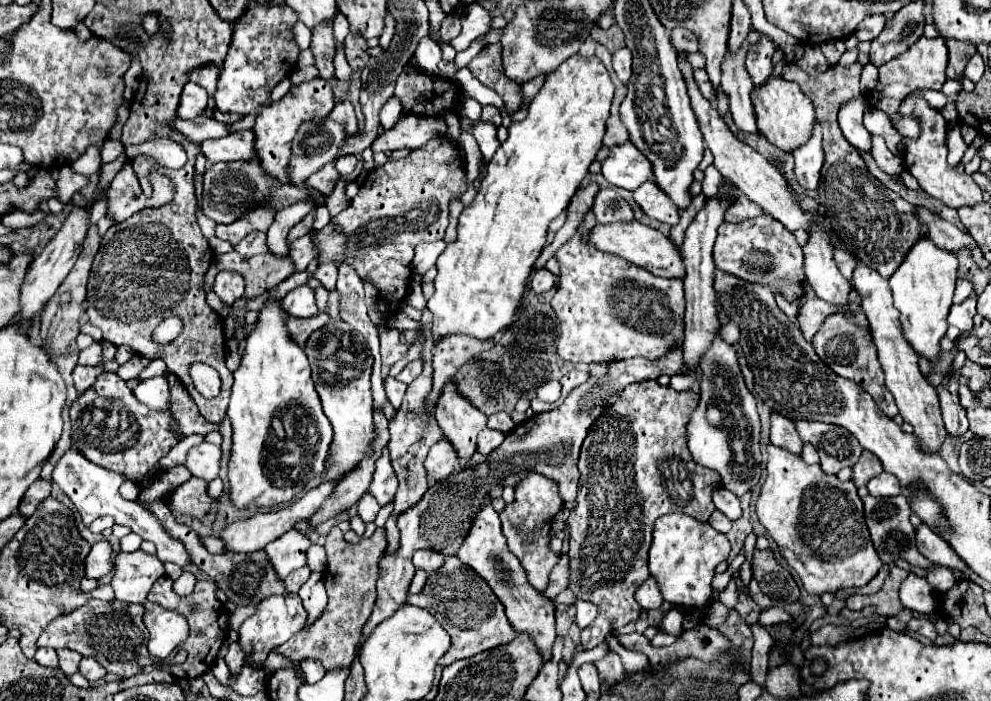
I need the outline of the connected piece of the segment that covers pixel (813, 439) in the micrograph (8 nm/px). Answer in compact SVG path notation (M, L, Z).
M796 421L796 431L804 443L812 443L816 449L820 449L822 435L826 431L832 431L832 427L826 423L816 423L816 421Z

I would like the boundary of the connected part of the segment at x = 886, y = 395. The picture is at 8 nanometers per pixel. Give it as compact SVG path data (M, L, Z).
M856 307L856 315L854 317L846 317L842 313L834 313L830 317L826 317L826 321L822 323L822 327L818 329L818 333L812 339L814 351L818 353L818 357L840 377L852 379L854 383L858 383L862 389L866 389L866 393L872 395L872 399L876 401L876 405L888 415L894 417L898 415L898 407L894 403L894 399L890 399L890 391L886 391L884 385L884 377L882 377L882 367L880 361L876 357L876 347L872 343L872 337L868 335L868 321L866 315L862 315L860 307Z

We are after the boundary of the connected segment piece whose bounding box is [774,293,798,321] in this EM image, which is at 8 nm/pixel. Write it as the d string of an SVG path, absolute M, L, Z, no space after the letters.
M774 293L774 295L776 295L776 301L778 301L778 307L786 313L786 317L790 317L790 321L796 321L796 315L798 315L798 301L788 303L780 293Z

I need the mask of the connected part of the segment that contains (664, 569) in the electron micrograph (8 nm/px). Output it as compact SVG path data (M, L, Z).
M668 513L658 517L652 531L650 547L650 575L658 581L664 599L680 607L702 609L712 599L712 577L718 563L726 561L730 553L730 541L726 535L712 529L708 523L700 523L690 515Z

